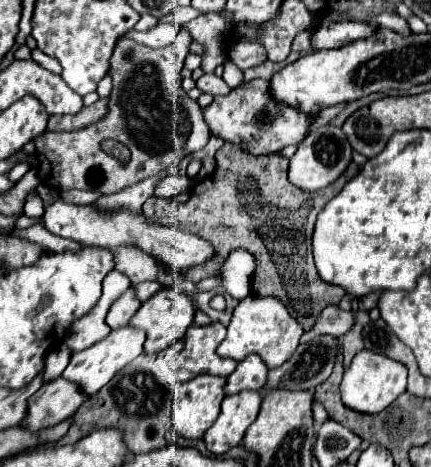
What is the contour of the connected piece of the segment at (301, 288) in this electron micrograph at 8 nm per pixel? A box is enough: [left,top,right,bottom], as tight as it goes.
[143,143,359,331]

